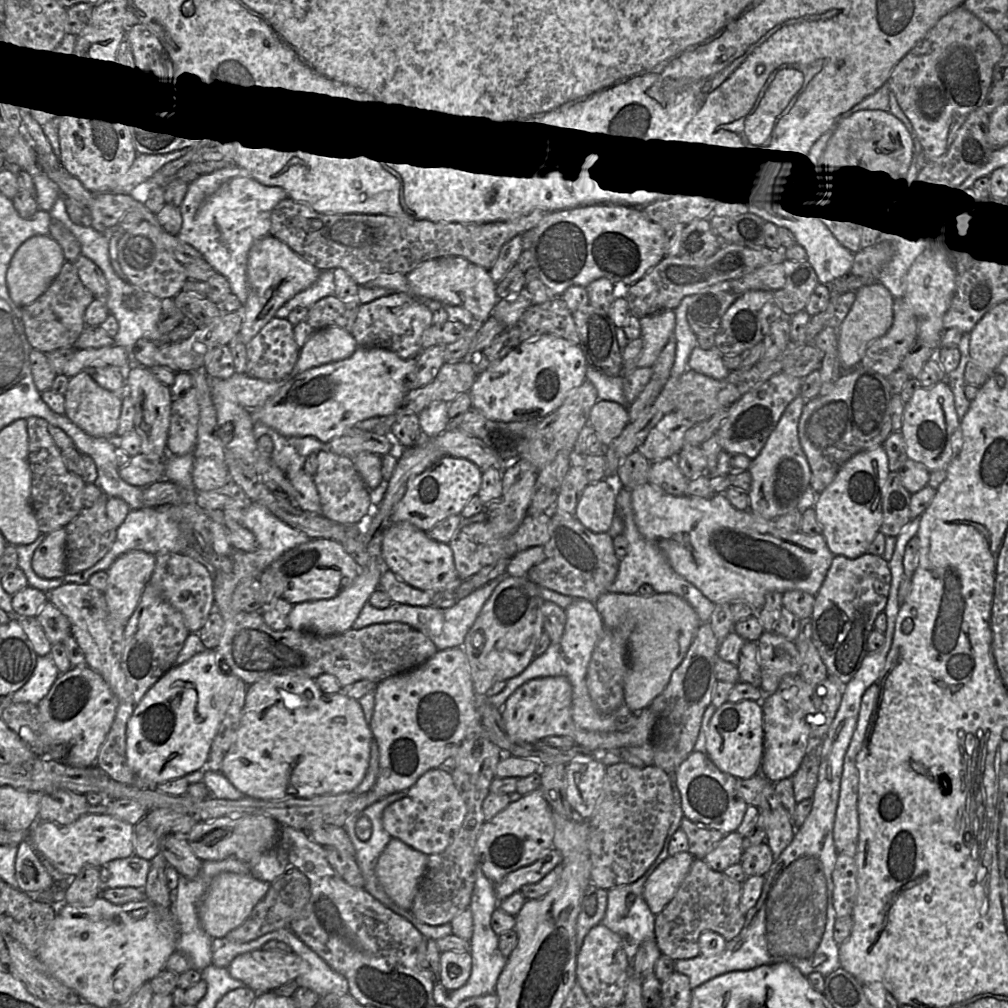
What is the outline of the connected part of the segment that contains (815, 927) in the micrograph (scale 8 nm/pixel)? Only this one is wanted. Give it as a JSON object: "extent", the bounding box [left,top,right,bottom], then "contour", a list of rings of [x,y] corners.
{"extent":[674,518,920,988],"contour":[[[913,518],[898,535],[895,551],[889,567],[891,588],[884,613],[887,618],[885,643],[881,650],[869,652],[851,681],[843,686],[840,707],[820,746],[818,782],[812,800],[812,809],[805,822],[796,828],[789,846],[774,859],[763,876],[764,884],[757,903],[745,915],[740,933],[726,942],[725,949],[713,957],[698,955],[691,959],[674,961],[674,971],[689,978],[690,988],[722,974],[747,971],[762,965],[788,963],[804,976],[818,972],[827,976],[840,967],[839,945],[834,941],[833,931],[836,914],[833,907],[832,873],[838,856],[833,828],[840,796],[840,782],[844,758],[857,727],[862,696],[873,684],[878,684],[885,667],[886,657],[892,646],[896,619],[900,609],[899,588],[904,578],[903,557],[908,541],[918,534],[920,518]]]}

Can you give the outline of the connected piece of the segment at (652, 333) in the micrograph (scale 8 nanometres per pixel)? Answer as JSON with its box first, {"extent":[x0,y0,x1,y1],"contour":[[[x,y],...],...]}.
{"extent":[623,310,676,372],"contour":[[[667,310],[640,318],[643,349],[634,362],[623,362],[623,372],[636,368],[652,367],[673,335],[676,318],[674,310]]]}

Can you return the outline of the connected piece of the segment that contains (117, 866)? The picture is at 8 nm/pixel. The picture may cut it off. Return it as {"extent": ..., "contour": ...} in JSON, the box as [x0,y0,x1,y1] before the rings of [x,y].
{"extent":[105,854,150,889],"contour":[[[135,854],[110,861],[105,865],[109,871],[107,888],[134,887],[144,889],[150,861]]]}

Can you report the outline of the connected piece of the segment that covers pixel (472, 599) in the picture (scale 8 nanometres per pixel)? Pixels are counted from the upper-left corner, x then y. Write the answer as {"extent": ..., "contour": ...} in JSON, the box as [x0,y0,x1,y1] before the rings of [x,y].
{"extent":[352,575,505,650],"contour":[[[505,575],[499,576],[489,583],[472,592],[467,597],[458,600],[449,608],[441,608],[437,605],[411,606],[402,603],[392,603],[389,607],[379,609],[374,607],[369,601],[365,603],[352,628],[361,629],[376,623],[401,622],[408,624],[412,628],[419,630],[428,636],[436,645],[438,650],[445,650],[453,647],[463,647],[468,631],[475,623],[484,604],[489,599],[497,585],[503,580]]]}

